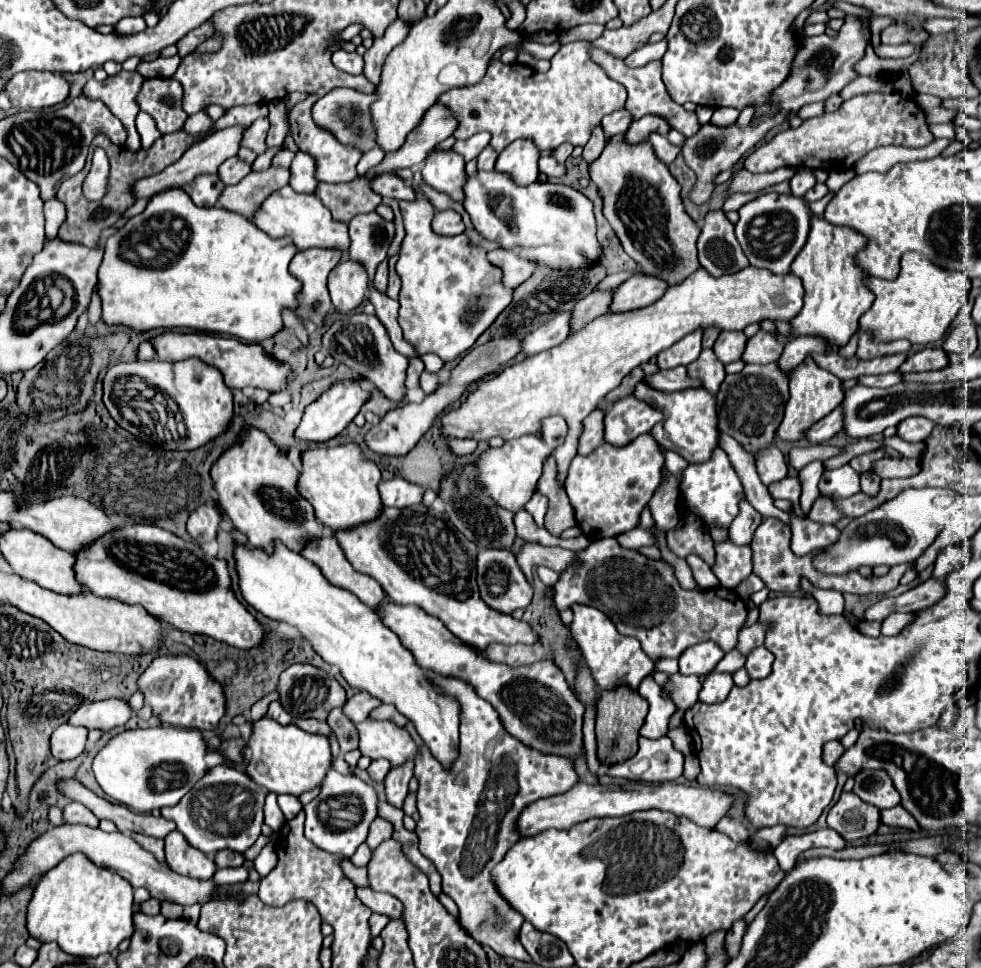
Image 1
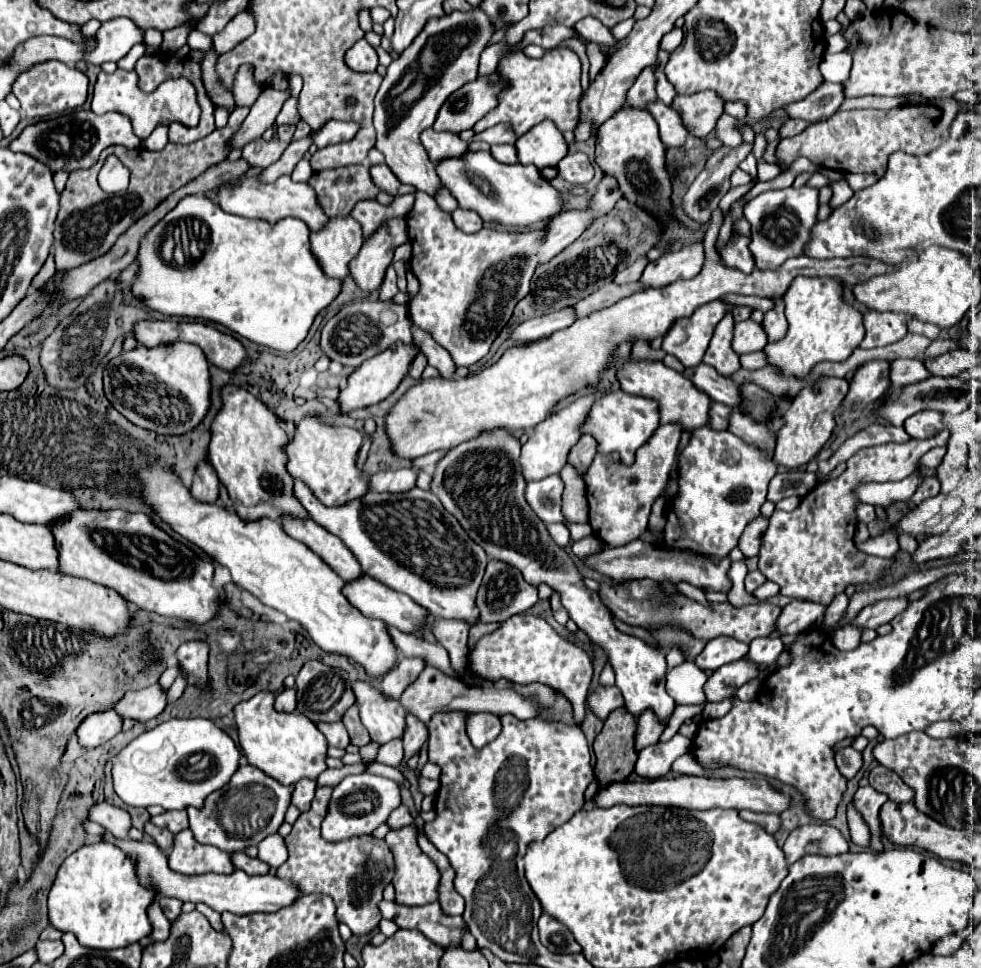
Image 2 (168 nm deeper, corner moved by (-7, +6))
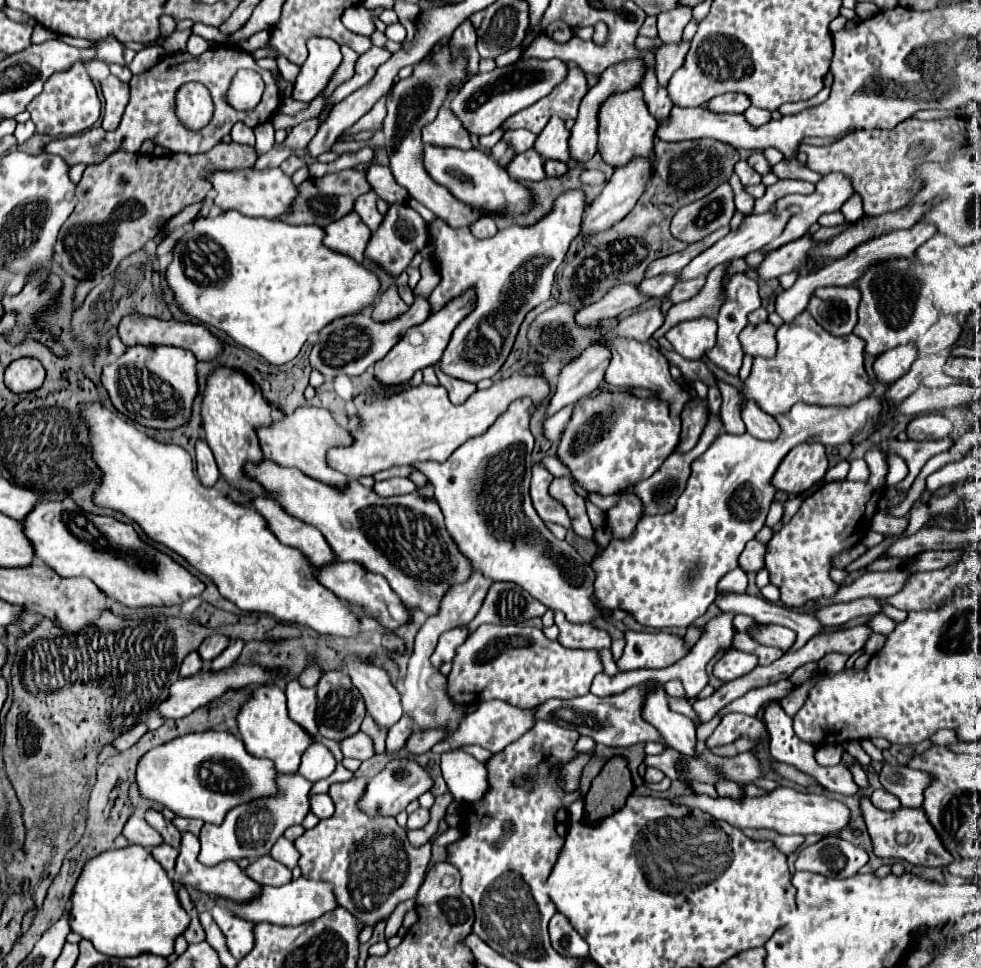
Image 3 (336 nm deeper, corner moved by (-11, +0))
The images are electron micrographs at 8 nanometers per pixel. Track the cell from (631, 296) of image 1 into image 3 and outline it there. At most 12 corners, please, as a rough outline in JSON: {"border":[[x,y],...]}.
{"border":[[791,212],[747,216],[735,232],[697,254],[679,280],[707,276],[781,234]]}

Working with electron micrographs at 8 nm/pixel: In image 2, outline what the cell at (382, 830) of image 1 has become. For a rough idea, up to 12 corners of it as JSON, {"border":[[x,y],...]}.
{"border":[[407,806],[395,808],[387,824],[403,828],[413,822]]}

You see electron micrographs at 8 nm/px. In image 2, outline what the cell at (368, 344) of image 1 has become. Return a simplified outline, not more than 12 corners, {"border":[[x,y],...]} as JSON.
{"border":[[351,302],[319,346],[357,368],[397,340],[413,342],[409,306]]}

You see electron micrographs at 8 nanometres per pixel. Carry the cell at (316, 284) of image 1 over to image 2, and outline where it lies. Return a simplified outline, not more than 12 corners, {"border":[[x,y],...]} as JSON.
{"border":[[335,216],[311,232],[311,250],[331,278],[345,278],[361,224]]}

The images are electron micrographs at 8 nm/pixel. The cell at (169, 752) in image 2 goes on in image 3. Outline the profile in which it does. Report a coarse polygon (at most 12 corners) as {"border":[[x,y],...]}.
{"border":[[207,730],[151,748],[141,798],[221,824],[277,792],[271,760]]}

